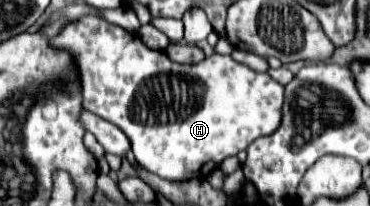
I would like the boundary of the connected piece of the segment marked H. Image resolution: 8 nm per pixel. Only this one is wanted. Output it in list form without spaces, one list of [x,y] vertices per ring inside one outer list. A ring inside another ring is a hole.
[[[80,17],[68,23],[62,33],[54,37],[54,45],[70,49],[78,61],[84,107],[120,127],[132,143],[136,161],[146,171],[156,173],[162,179],[206,179],[226,157],[238,155],[252,141],[274,133],[280,125],[284,87],[268,73],[258,73],[242,63],[236,63],[230,55],[214,53],[196,65],[182,65],[170,61],[170,57],[162,51],[148,49],[136,33],[98,17]]]

